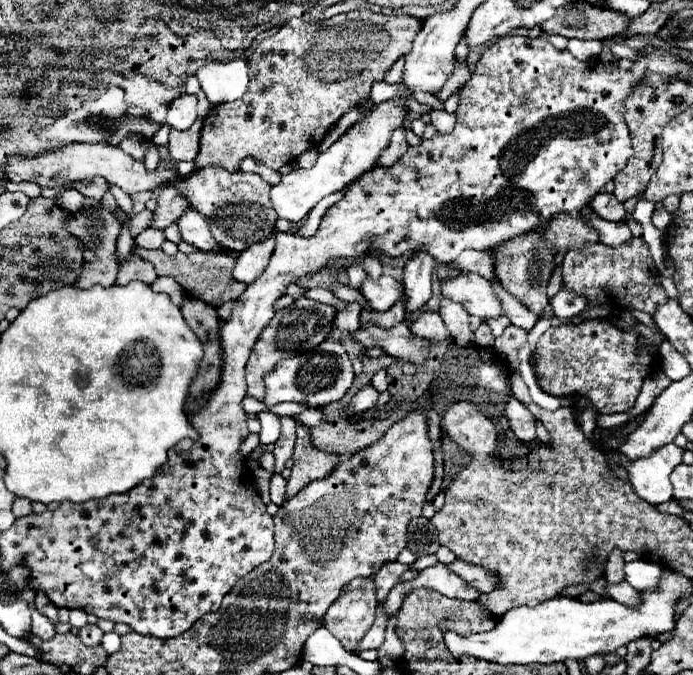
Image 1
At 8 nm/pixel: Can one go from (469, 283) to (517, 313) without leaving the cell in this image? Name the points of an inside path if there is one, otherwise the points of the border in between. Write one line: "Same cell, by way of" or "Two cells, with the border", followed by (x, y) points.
Two cells, with the border (496, 281), (494, 283), (494, 289), (496, 290), (496, 293), (500, 295), (502, 307), (505, 309), (506, 312), (506, 317)

